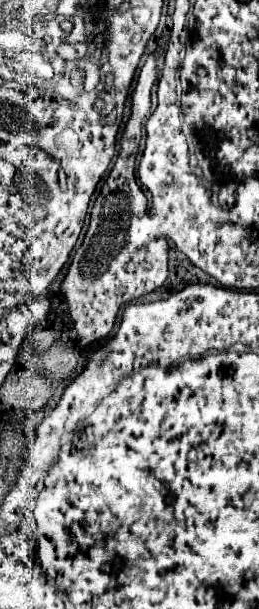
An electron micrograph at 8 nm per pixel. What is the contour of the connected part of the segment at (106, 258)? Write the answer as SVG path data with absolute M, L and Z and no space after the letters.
M147 57L137 87L131 95L131 117L121 135L121 149L117 161L105 179L99 197L93 203L91 223L83 245L75 251L67 277L61 285L61 293L69 303L75 329L79 331L79 345L91 345L109 335L113 329L117 311L123 303L139 299L145 293L161 287L169 275L167 253L169 245L165 237L153 237L147 227L147 197L135 181L135 157L141 141L143 121L151 107L151 87L157 81L157 61Z

